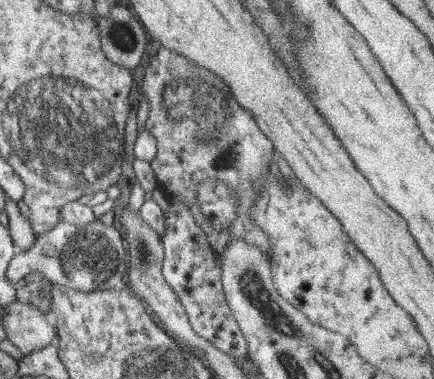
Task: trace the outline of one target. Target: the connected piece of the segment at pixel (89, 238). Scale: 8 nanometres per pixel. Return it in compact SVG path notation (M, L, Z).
M98 220L91 221L82 228L60 221L50 230L37 235L32 248L26 252L16 251L5 273L6 281L14 285L31 272L41 272L53 283L84 293L124 287L128 256L120 236L115 227L104 225Z

